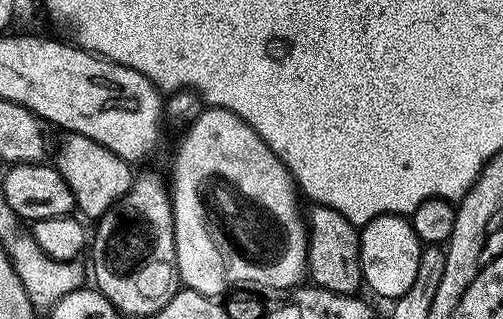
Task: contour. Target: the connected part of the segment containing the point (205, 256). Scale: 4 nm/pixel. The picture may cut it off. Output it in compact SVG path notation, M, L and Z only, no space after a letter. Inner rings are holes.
M205 107L201 116L187 125L183 132L184 137L181 138L180 145L176 148L176 157L172 160L172 182L170 180L179 283L187 291L217 298L223 297L225 295L223 292L228 292L239 284L257 284L260 288L284 288L283 290L291 290L303 285L308 271L308 229L305 217L302 215L302 208L300 212L301 197L298 195L298 185L288 173L286 165L276 157L274 150L266 146L264 139L245 120L224 108Z

